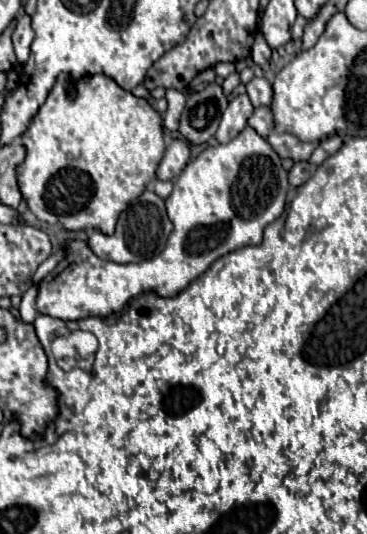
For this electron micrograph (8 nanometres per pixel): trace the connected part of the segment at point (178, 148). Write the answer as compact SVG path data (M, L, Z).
M173 140L167 150L165 156L157 168L157 178L159 180L175 180L181 170L185 168L187 160L189 160L189 144L185 140Z

